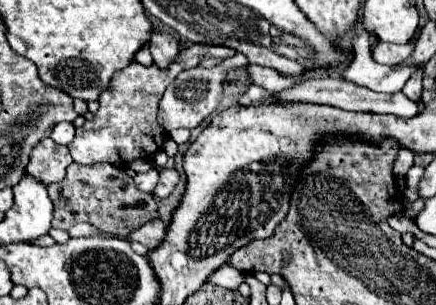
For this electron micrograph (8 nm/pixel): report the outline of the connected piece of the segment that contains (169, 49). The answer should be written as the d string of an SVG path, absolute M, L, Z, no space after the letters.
M155 31L151 35L151 41L149 41L149 51L153 55L153 61L159 67L167 67L171 59L179 57L179 43L177 43L175 37Z

